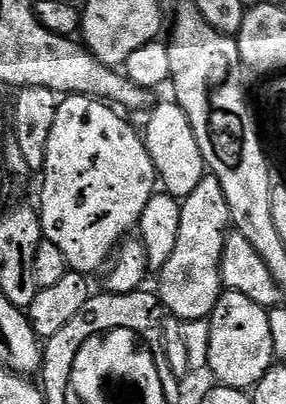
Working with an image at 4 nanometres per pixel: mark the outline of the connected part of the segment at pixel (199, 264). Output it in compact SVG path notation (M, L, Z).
M205 174L197 188L183 200L180 209L182 226L178 226L178 243L174 245L174 254L170 254L170 262L158 272L160 303L177 316L173 316L177 321L208 320L222 295L220 263L232 222L230 206L218 178Z

